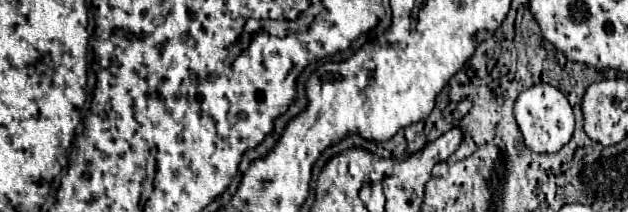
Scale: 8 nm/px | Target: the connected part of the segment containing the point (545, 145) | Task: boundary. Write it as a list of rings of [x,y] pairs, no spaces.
[[[521,93],[515,101],[515,119],[525,137],[525,145],[537,153],[555,153],[573,135],[573,109],[561,93]]]

